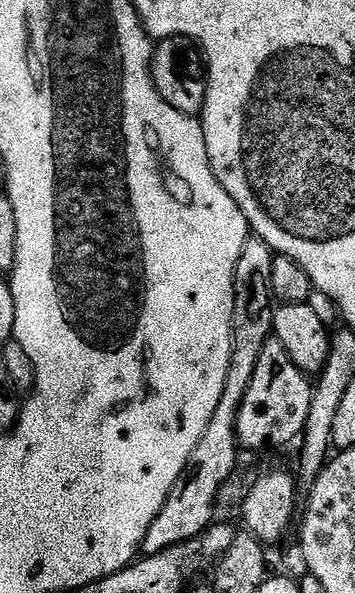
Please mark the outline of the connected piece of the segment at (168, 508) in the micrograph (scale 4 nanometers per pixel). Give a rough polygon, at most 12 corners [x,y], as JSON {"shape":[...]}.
{"shape":[[271,247],[237,257],[225,389],[141,548],[216,522],[241,456],[235,432],[275,326]]}

